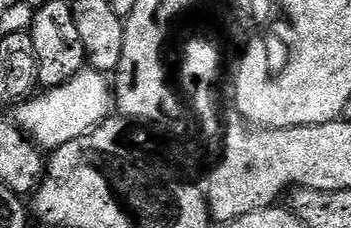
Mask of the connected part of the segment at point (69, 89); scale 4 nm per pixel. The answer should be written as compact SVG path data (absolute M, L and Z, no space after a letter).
M77 72L67 84L61 84L59 88L51 88L41 94L43 96L35 95L17 105L16 123L35 144L46 150L59 148L64 146L64 142L72 142L85 132L91 132L112 112L112 88L101 72Z

